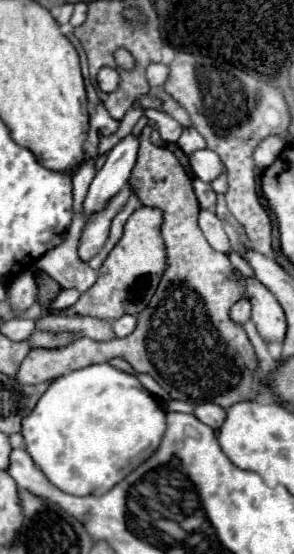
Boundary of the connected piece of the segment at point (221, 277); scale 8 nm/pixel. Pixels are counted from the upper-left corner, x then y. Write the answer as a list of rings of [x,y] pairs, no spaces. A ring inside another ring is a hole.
[[[138,150],[138,162],[130,176],[138,200],[144,206],[164,212],[162,238],[166,244],[166,272],[148,302],[138,314],[138,326],[126,338],[96,342],[78,338],[66,348],[34,348],[22,360],[16,382],[42,384],[66,372],[90,364],[124,358],[136,372],[150,374],[174,400],[188,404],[212,402],[230,408],[236,402],[258,396],[260,378],[254,348],[244,328],[230,320],[230,308],[244,296],[244,280],[232,276],[232,264],[226,254],[214,250],[198,228],[198,200],[192,180],[170,150]]]

